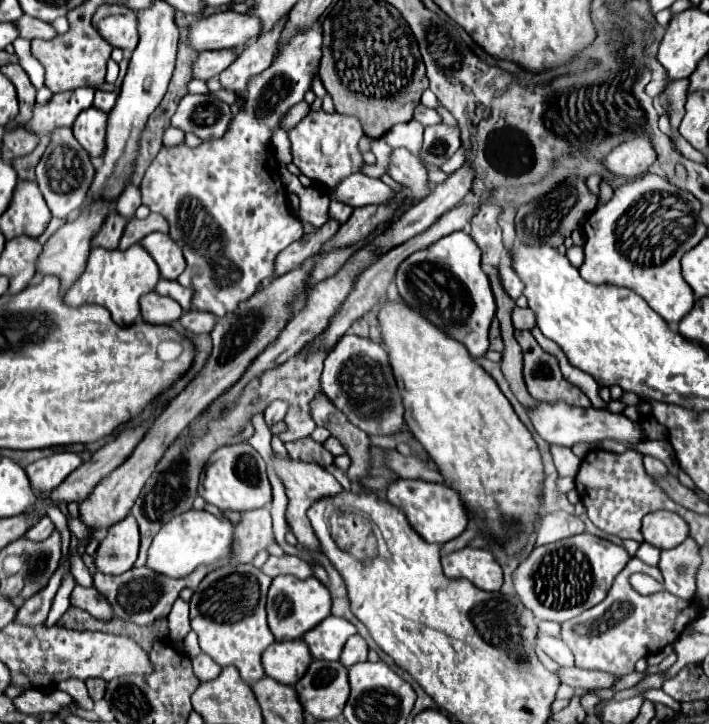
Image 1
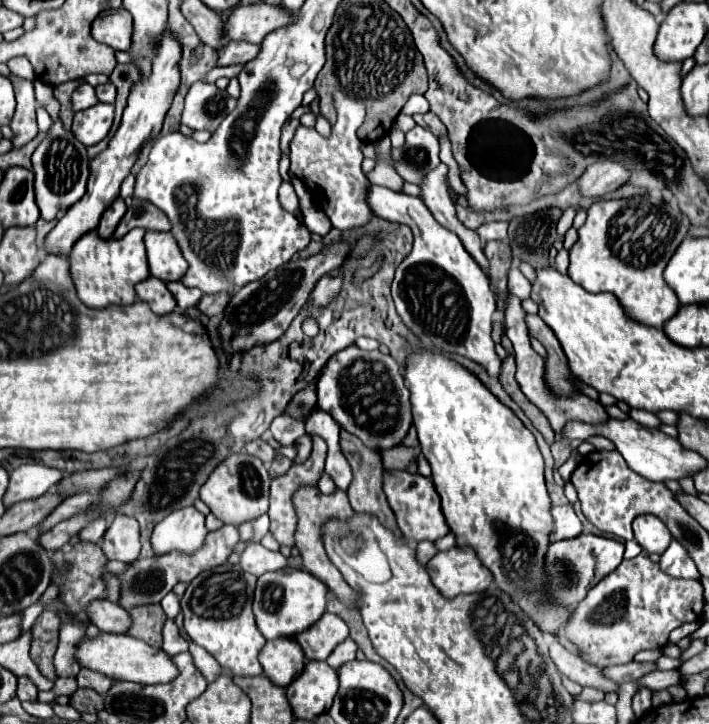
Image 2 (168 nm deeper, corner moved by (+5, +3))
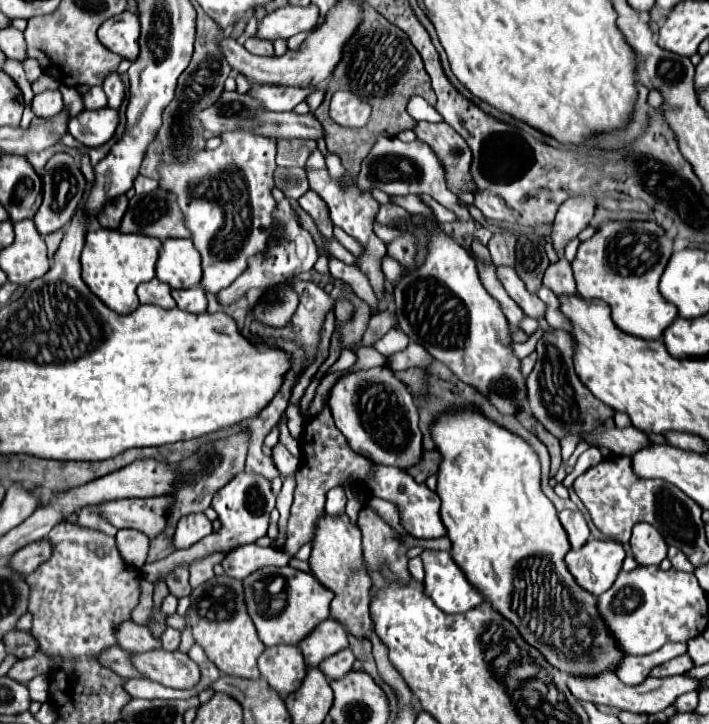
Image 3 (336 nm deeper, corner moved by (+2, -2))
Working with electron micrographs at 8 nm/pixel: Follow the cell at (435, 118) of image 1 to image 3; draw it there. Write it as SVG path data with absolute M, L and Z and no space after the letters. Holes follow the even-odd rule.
M418 123L414 127L418 139L428 143L442 165L446 167L446 181L450 183L450 191L456 195L460 191L472 191L474 183L470 183L470 149L466 141L446 123Z

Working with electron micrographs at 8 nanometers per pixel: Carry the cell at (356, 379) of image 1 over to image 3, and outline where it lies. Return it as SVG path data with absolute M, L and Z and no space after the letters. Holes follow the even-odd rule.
M384 367L354 371L342 375L330 389L328 407L336 427L346 437L348 445L374 463L406 469L418 463L422 455L422 433L418 429L418 409L408 387Z

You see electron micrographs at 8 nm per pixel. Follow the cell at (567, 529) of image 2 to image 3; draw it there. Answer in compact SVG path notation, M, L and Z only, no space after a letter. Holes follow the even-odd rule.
M564 509L564 511L558 513L558 517L562 521L562 527L568 533L568 539L570 539L572 549L580 549L588 541L588 537L590 537L590 529L588 529L582 513L580 511Z

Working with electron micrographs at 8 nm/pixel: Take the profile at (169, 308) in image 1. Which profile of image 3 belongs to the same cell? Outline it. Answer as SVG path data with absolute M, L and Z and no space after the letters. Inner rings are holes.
M156 277L148 283L142 283L138 287L138 297L140 297L140 303L154 303L162 309L174 309L176 307L176 301L172 299L170 295L170 287L162 281L158 281Z

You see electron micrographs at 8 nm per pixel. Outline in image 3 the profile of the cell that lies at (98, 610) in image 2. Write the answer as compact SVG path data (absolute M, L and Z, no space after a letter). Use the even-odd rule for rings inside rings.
M122 621L116 627L114 635L118 639L118 645L128 653L142 653L142 651L160 647L160 641L152 637L150 629L144 625L138 625L134 621Z

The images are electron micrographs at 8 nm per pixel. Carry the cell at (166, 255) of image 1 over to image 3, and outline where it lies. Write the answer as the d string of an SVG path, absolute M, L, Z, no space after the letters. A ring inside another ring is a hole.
M166 239L162 243L156 277L172 289L190 289L200 283L200 255L190 239Z

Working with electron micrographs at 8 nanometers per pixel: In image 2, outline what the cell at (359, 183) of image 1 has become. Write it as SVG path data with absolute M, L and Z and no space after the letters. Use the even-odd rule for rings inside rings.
M371 186L367 204L373 214L391 222L408 225L415 236L411 254L399 264L391 286L391 296L403 324L427 346L447 354L465 356L481 364L489 376L499 378L501 358L491 338L493 312L497 310L495 294L489 288L487 274L463 248L459 236L435 222L421 198Z

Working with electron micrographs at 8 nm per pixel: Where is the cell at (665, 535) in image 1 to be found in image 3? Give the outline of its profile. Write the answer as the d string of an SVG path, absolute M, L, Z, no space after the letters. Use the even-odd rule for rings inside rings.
M638 523L632 529L630 547L634 553L634 559L640 565L660 565L662 559L668 555L668 545L658 535L658 529L654 529L650 523Z

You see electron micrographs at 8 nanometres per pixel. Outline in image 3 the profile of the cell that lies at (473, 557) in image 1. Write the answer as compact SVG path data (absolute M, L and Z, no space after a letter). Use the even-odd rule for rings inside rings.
M422 551L422 561L424 561L424 593L436 603L438 609L444 613L464 613L484 601L484 595L472 587L472 583L466 579L464 571L454 563L452 555L448 551Z

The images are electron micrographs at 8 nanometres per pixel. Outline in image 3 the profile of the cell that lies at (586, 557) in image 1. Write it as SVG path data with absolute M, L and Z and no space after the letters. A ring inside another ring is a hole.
M590 539L578 551L568 551L566 565L576 583L598 597L616 581L624 557L626 553L620 543Z

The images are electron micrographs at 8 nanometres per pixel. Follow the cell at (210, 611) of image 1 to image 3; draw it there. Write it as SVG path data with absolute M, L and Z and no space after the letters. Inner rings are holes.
M220 575L212 577L190 593L190 609L188 619L192 627L194 641L204 649L206 657L226 675L258 679L260 671L256 667L256 659L266 649L264 643L256 635L256 627L248 615L244 603L244 583L240 579Z

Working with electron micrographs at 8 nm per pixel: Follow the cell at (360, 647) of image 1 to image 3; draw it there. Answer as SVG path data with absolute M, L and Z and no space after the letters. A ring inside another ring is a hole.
M342 649L336 655L332 655L330 659L326 659L326 663L322 663L322 667L318 667L328 679L340 679L342 675L346 675L352 665L354 665L356 657L350 649Z

